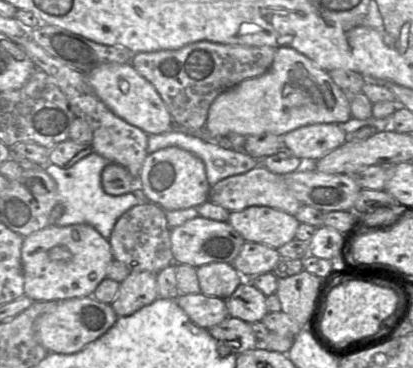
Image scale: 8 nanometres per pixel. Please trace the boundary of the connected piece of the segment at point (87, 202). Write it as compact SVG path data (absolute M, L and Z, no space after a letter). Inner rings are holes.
M93 152L68 169L62 169L52 163L42 167L56 182L58 203L64 206L64 212L57 220L58 226L89 224L104 238L108 239L116 221L129 209L141 204L135 193L109 195L104 191L101 173L108 164L110 164L108 159Z

